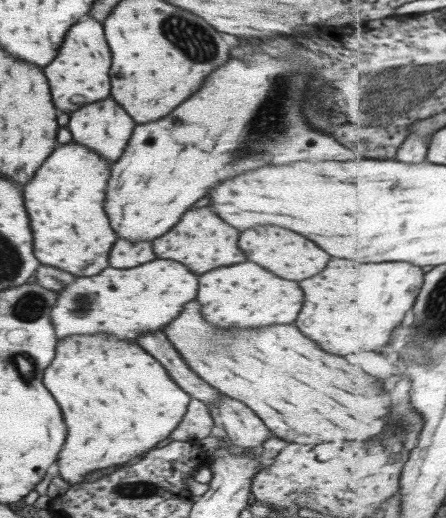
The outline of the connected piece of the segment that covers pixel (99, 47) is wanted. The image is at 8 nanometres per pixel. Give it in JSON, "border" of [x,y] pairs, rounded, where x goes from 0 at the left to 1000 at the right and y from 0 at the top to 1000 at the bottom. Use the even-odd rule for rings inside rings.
{"border":[[[204,35],[164,46],[159,62],[146,66],[137,93],[128,97],[128,112],[119,112],[119,120],[110,120],[110,127],[96,131],[123,208],[141,216],[164,216],[182,201],[244,185],[244,143],[240,143],[244,127],[249,127],[244,93],[235,85],[226,46]],[[159,185],[186,185],[186,189],[159,189]]]}

